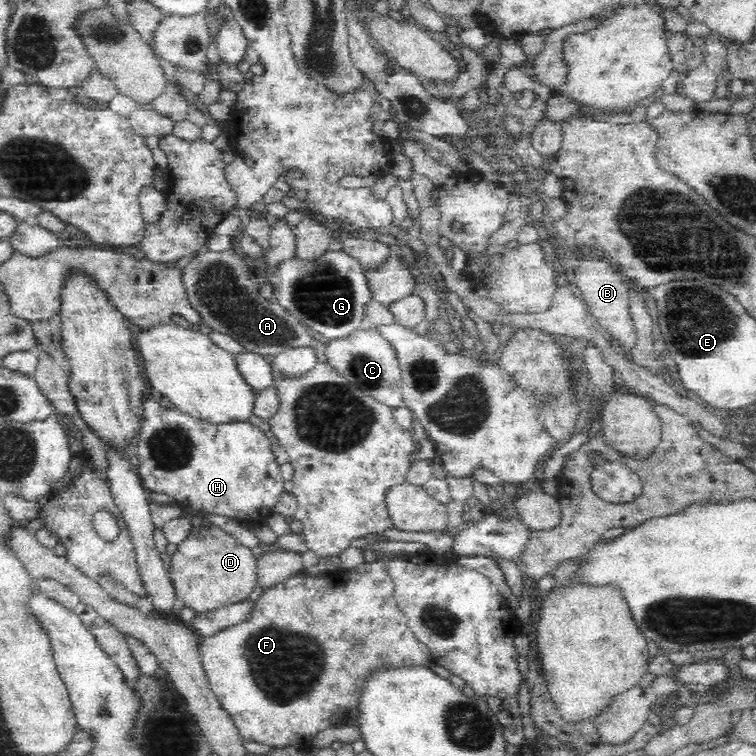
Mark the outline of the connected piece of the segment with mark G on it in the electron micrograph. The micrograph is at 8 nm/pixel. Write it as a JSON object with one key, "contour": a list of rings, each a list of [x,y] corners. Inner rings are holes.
{"contour":[[[326,250],[323,255],[312,260],[302,259],[296,255],[288,257],[275,266],[271,283],[274,285],[274,300],[293,314],[304,326],[309,327],[312,332],[316,331],[328,340],[344,338],[358,329],[367,304],[373,299],[363,265],[344,250]]]}

